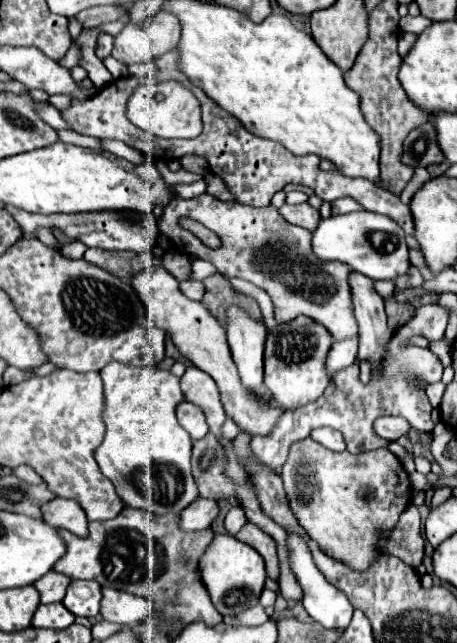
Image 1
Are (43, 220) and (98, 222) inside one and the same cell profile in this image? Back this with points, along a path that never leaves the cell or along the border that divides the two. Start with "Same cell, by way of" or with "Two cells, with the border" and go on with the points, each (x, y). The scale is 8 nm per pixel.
Same cell, by way of (71, 221)

